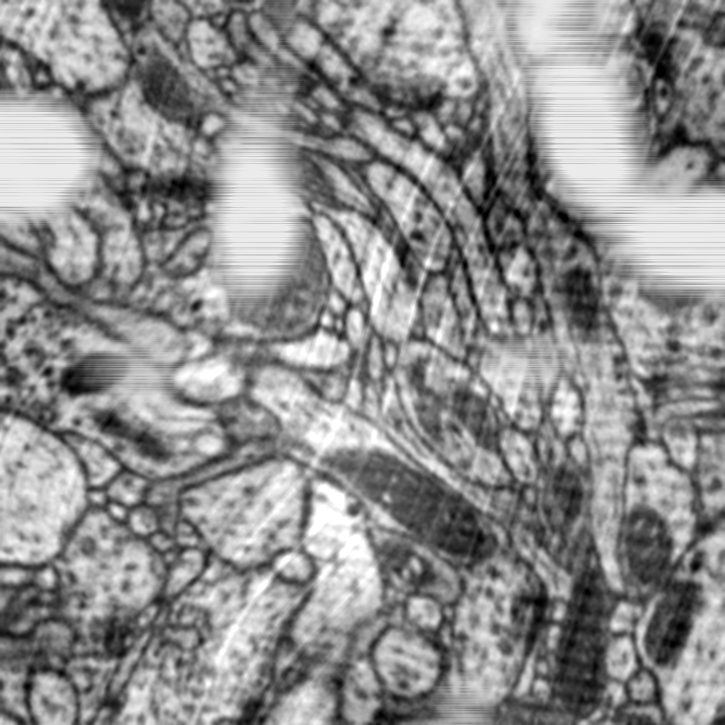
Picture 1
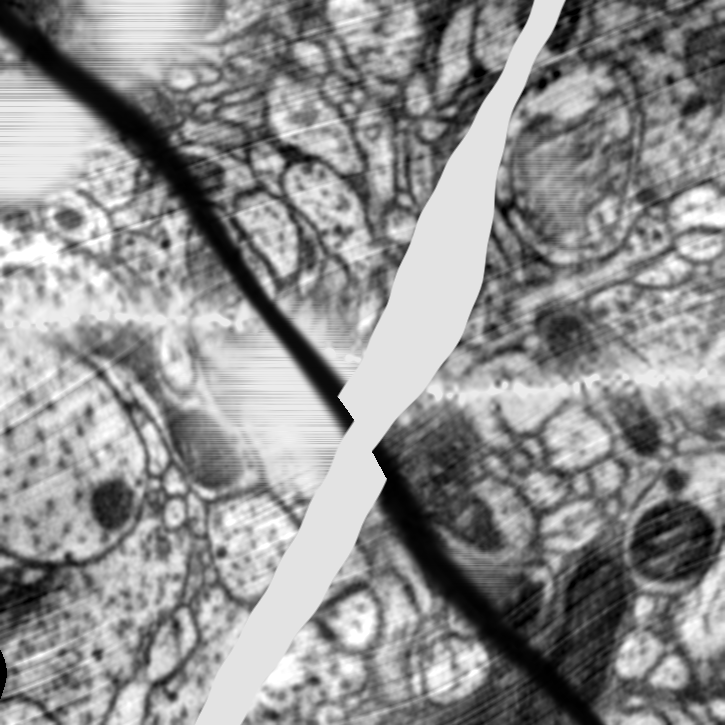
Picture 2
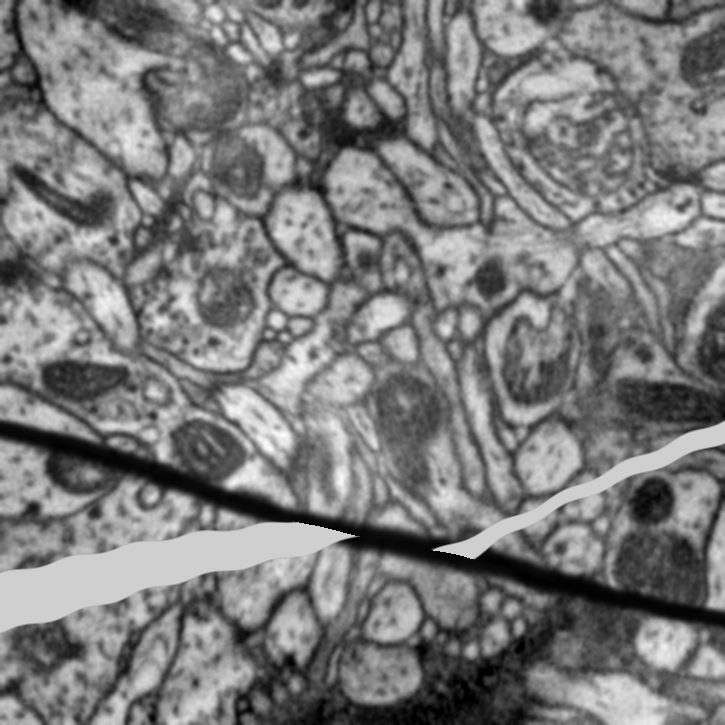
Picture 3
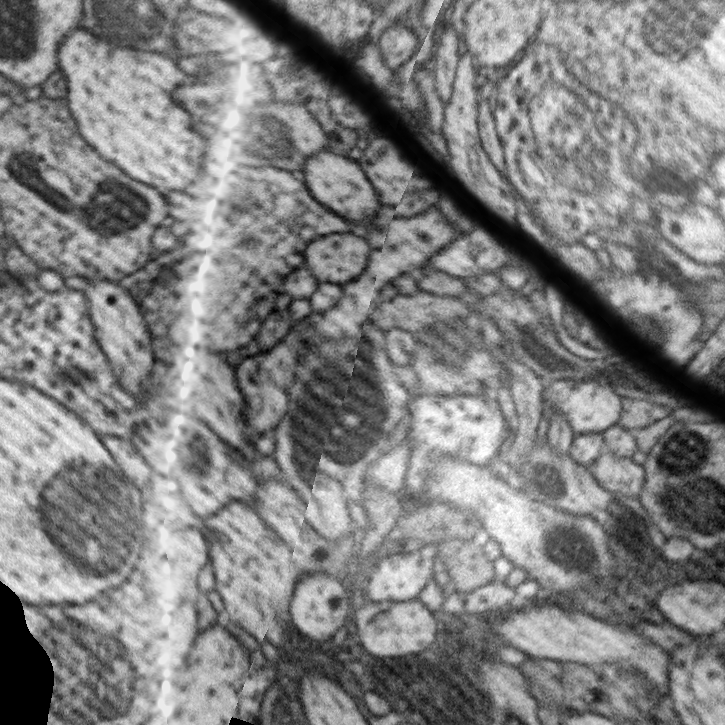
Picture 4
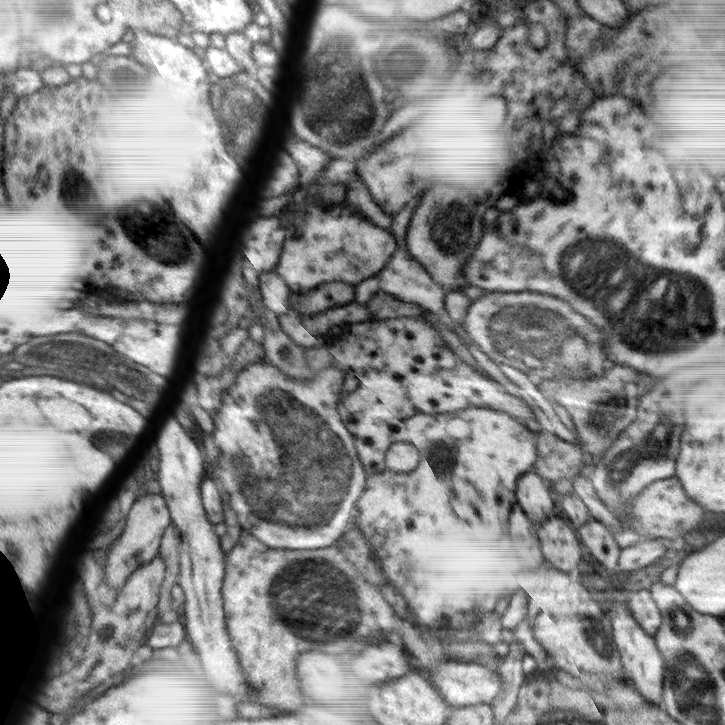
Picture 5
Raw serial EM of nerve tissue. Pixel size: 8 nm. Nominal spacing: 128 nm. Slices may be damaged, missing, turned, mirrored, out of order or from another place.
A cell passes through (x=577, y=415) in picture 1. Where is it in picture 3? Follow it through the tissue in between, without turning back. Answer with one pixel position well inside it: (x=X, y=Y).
(x=549, y=458)

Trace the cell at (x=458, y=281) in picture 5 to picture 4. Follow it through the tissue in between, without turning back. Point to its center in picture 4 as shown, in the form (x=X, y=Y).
(x=472, y=167)

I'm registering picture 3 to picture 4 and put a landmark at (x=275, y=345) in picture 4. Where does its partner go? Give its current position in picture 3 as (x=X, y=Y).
(x=272, y=365)

